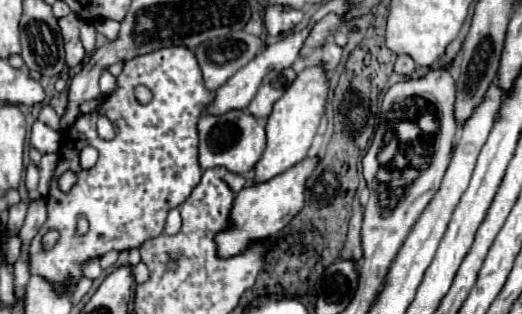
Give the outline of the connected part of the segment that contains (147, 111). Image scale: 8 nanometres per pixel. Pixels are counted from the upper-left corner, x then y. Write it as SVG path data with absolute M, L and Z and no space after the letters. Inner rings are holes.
M180 45L180 47L164 47L140 57L134 57L124 63L122 73L116 79L116 89L104 97L98 111L80 115L68 129L62 131L60 141L60 159L58 167L54 171L54 177L50 181L50 193L48 193L48 219L40 227L40 233L30 241L28 247L28 263L30 273L46 279L58 295L66 295L72 285L76 285L84 273L86 261L100 259L108 251L128 251L134 247L140 247L146 239L158 237L164 231L164 221L170 209L184 203L184 199L192 193L192 189L200 183L202 169L198 165L198 119L202 113L206 113L208 105L212 103L214 93L208 91L204 85L204 77L200 73L200 63L196 61L196 55L192 49ZM136 85L146 85L152 91L150 103L140 103L134 95ZM100 115L106 115L116 131L116 137L112 141L104 141L96 133L96 121ZM92 145L98 149L100 157L92 169L80 169L80 151L82 147ZM74 169L78 173L78 183L72 187L70 193L62 193L58 189L58 177L66 171ZM76 215L86 215L90 221L90 231L82 237L74 235L76 229ZM48 229L60 231L60 241L56 247L42 251L40 239Z

